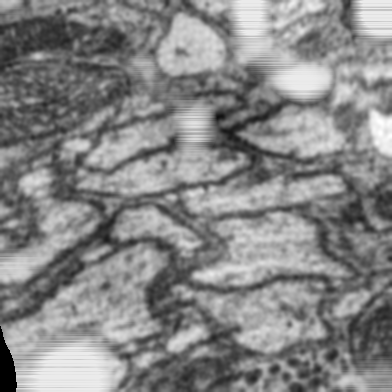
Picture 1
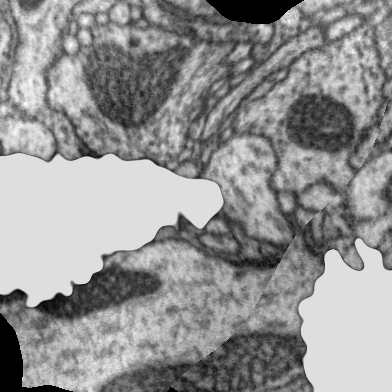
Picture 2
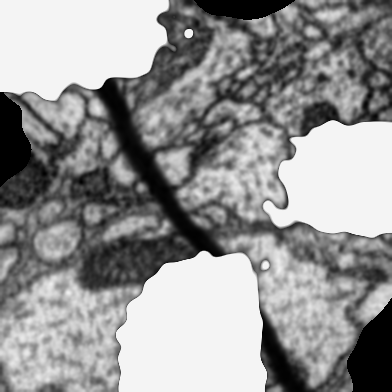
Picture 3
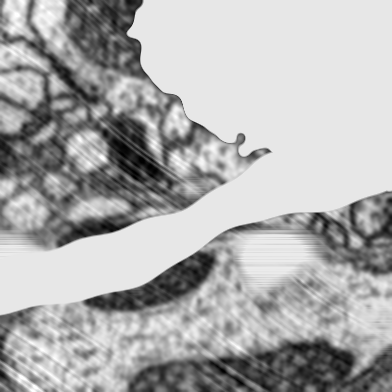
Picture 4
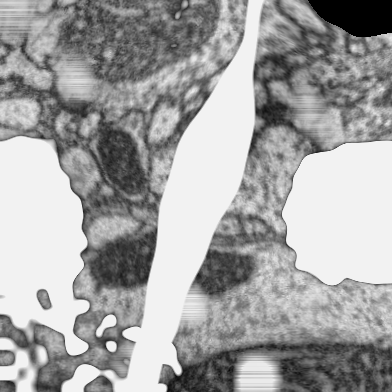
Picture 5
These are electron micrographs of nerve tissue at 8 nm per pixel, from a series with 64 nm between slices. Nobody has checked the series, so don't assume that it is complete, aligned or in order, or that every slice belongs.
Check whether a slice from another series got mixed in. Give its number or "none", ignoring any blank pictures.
1

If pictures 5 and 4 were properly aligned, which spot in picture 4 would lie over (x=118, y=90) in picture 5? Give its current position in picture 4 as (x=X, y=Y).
(x=129, y=82)

